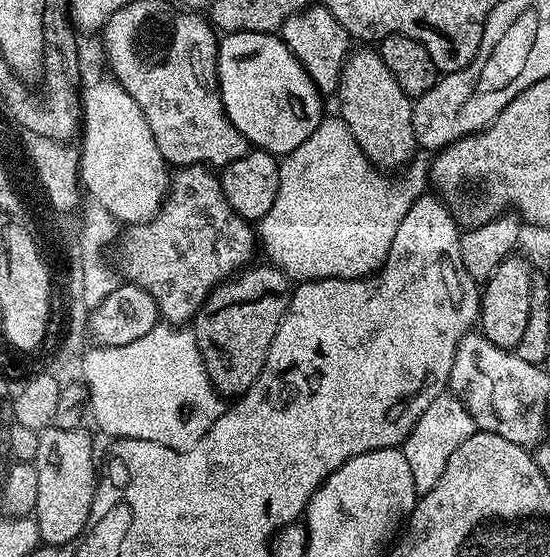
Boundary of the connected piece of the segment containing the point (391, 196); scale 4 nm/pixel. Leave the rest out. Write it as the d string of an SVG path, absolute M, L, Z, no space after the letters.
M327 115L296 150L281 157L276 202L272 202L272 210L256 224L256 236L261 251L262 248L266 251L265 259L291 282L358 280L362 276L373 276L386 263L392 238L396 238L404 214L408 214L412 202L427 191L428 160L422 156L425 155L415 155L401 174L387 174L370 163L342 119Z

